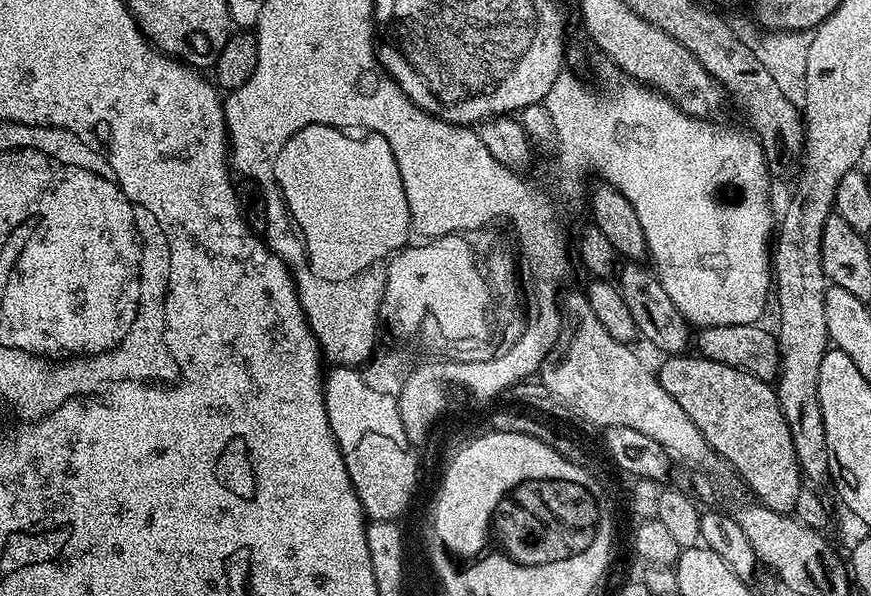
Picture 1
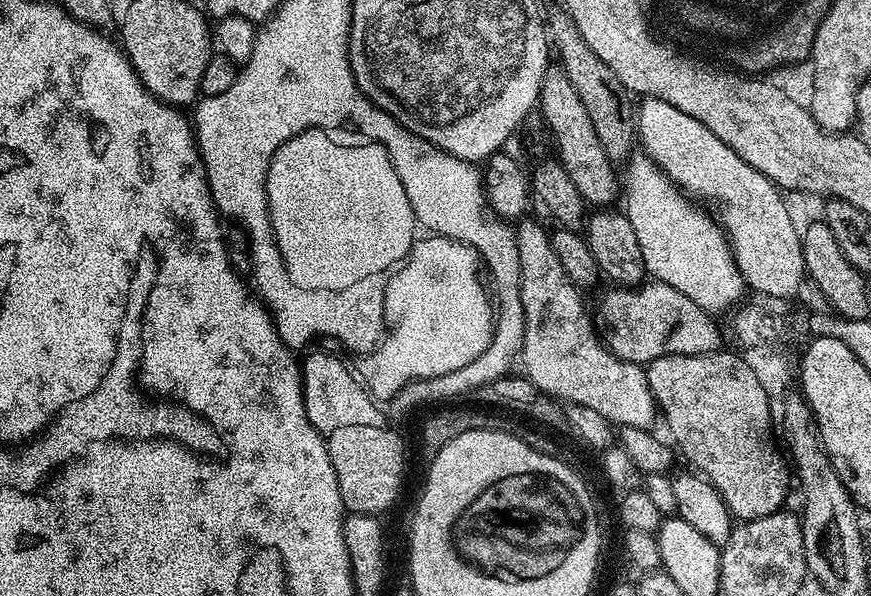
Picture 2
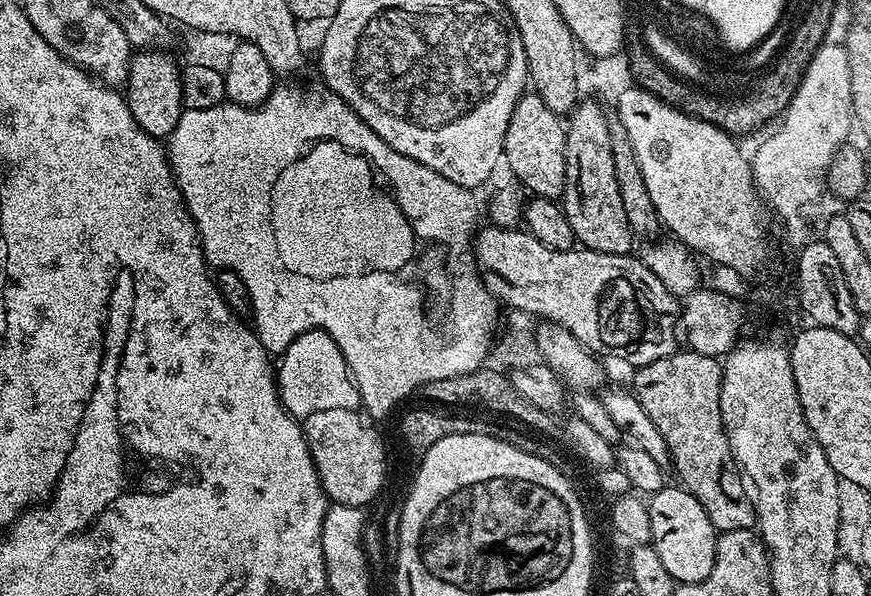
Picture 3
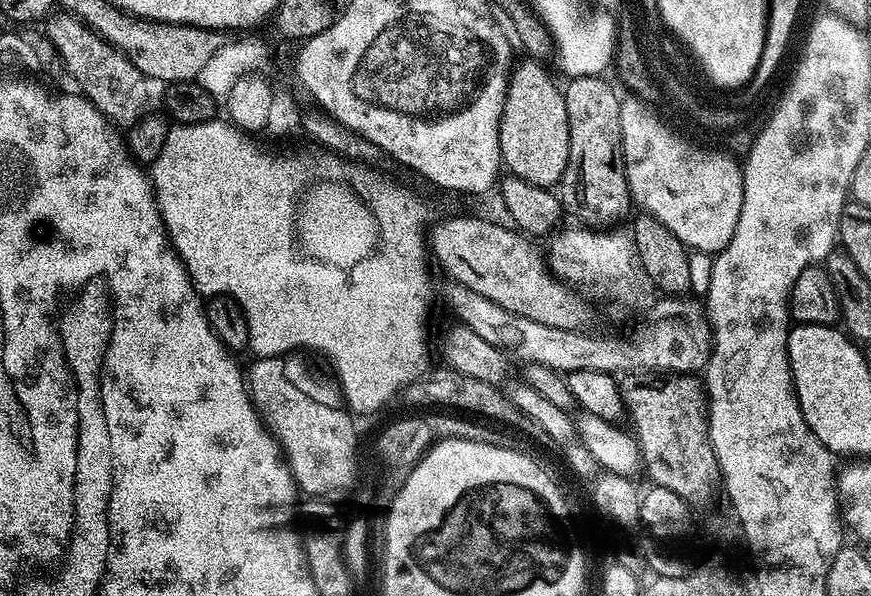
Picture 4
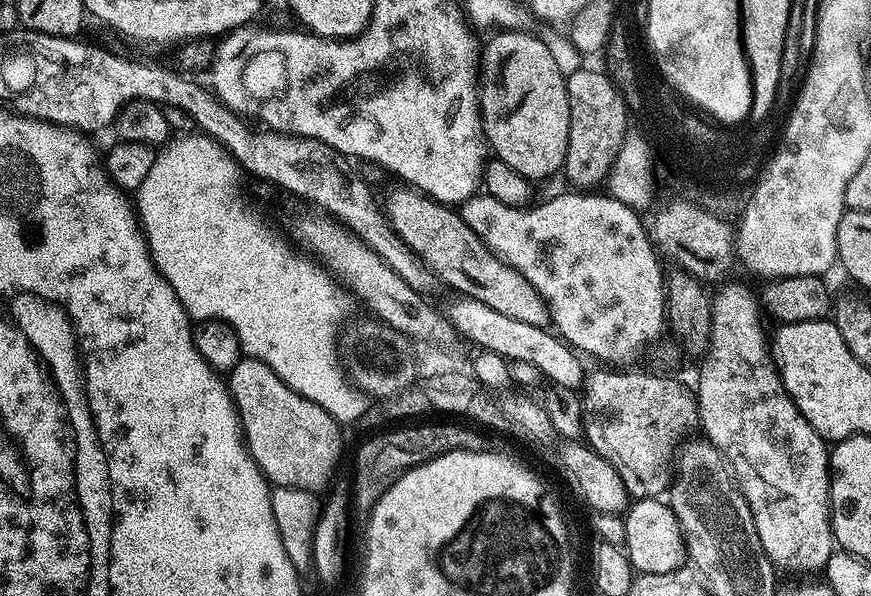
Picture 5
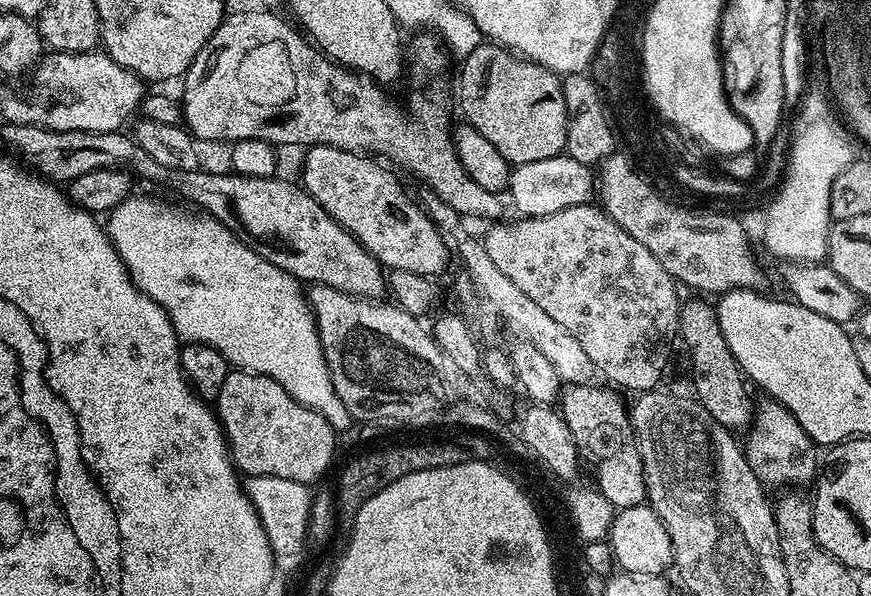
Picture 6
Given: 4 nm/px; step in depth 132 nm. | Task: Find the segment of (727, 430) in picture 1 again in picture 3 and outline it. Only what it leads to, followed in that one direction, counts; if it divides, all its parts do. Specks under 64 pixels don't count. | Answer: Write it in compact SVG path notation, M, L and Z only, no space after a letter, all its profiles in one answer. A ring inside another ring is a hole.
M677 350L666 358L658 358L658 362L635 369L630 381L638 402L642 402L646 414L650 414L662 438L666 438L672 468L680 479L677 481L690 494L694 494L698 502L702 502L717 533L755 529L758 524L756 505L732 458L730 442L724 433L720 413L721 371L722 364L717 357Z

